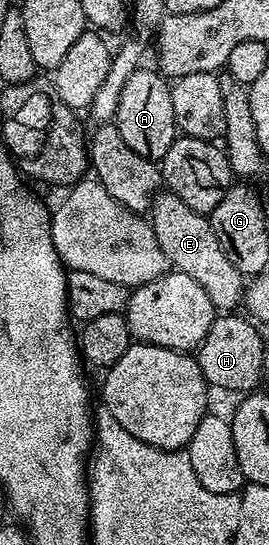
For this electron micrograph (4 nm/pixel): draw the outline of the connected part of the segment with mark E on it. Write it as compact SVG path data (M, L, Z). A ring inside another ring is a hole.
M161 191L152 199L150 224L154 239L158 239L158 247L162 247L169 266L177 273L190 275L194 283L200 284L218 311L235 310L232 308L243 302L245 274L238 272L234 263L226 259L226 251L220 249L218 235L214 235L211 220L205 214L186 207L186 203L171 191Z

